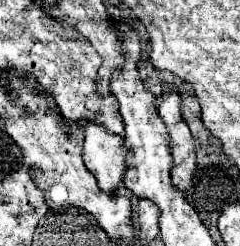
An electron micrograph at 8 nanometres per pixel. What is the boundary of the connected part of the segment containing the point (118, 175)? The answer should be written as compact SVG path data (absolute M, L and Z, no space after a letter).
M84 121L84 151L82 151L82 159L88 167L88 171L98 179L98 185L102 189L106 189L108 193L116 193L118 185L122 183L124 171L126 171L126 147L122 145L122 137L108 133L100 123L94 121Z

